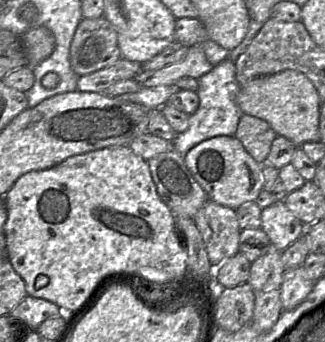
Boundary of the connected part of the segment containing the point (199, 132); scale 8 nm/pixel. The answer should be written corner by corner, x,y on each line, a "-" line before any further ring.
212,40
202,43
207,61
213,68
200,77
197,95
199,106
197,111
190,116
188,129
177,134
172,141
174,151
180,155
186,154
197,144
218,136
235,136
239,120
243,115
236,104
239,85
236,80
236,59
228,59
229,51

